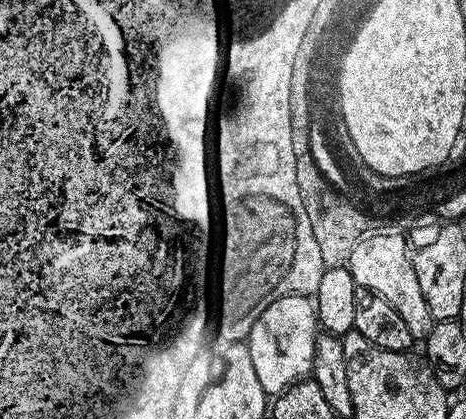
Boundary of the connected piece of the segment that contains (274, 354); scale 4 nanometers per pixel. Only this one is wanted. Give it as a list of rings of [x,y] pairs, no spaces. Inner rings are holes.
[[[286,295],[273,301],[253,325],[251,334],[247,336],[245,345],[249,349],[249,357],[253,357],[253,369],[257,369],[257,377],[261,380],[261,387],[268,397],[280,395],[287,391],[299,380],[308,378],[315,356],[315,341],[317,338],[317,316],[315,304],[306,295]]]

